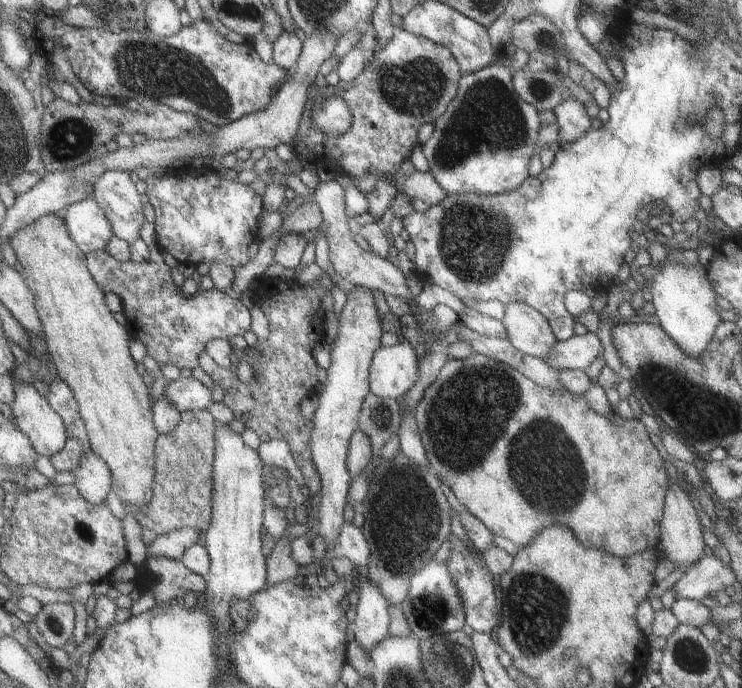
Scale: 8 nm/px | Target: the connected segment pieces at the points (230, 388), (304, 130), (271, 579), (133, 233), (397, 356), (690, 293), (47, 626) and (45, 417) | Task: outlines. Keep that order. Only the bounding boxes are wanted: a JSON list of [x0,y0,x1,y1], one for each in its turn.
[[198,273,331,500],[291,29,460,220],[263,534,297,589],[92,169,145,244],[368,341,416,400],[648,263,725,359],[32,600,74,649],[10,381,66,457]]

